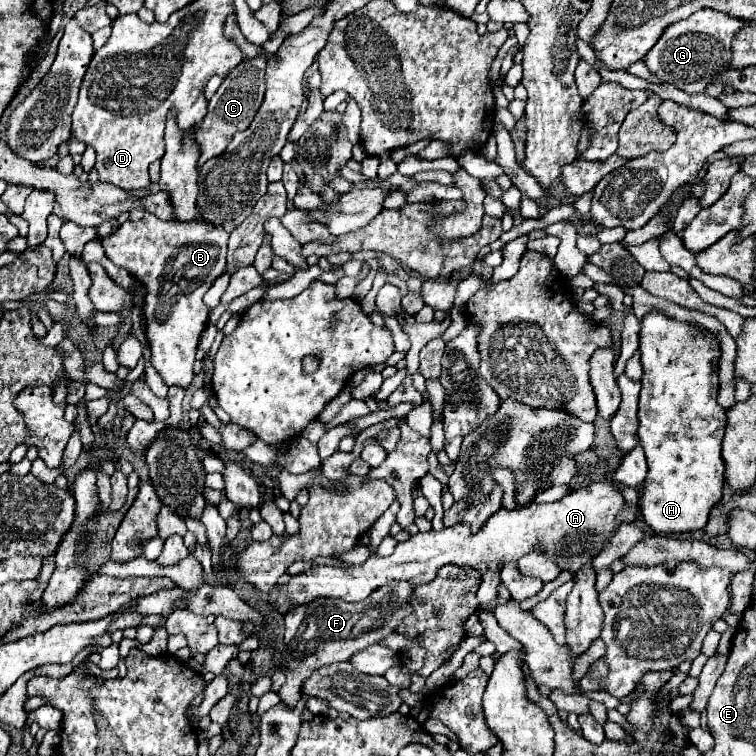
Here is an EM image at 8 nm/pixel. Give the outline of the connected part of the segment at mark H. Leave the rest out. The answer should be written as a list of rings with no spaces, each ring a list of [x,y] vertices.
[[[648,312],[640,322],[640,354],[644,376],[638,410],[638,436],[648,460],[648,474],[640,496],[640,512],[644,522],[656,534],[684,534],[702,530],[708,522],[710,510],[722,498],[724,484],[720,446],[726,428],[726,410],[718,404],[718,362],[722,358],[720,340],[702,326],[698,326],[698,334],[694,334],[696,324],[668,318],[664,312]]]

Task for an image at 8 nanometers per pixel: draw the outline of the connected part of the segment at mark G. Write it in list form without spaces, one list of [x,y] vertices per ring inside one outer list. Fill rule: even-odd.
[[[702,8],[690,18],[668,26],[666,34],[662,34],[654,50],[646,54],[644,62],[652,74],[668,84],[674,84],[678,90],[690,96],[702,94],[706,86],[712,84],[718,74],[722,74],[722,70],[732,68],[732,40],[744,26],[748,24],[742,22],[742,18],[730,18],[728,14]]]

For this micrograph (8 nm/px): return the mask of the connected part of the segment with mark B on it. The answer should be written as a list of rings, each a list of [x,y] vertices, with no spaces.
[[[144,214],[144,218],[136,222],[126,220],[114,234],[102,240],[106,256],[118,268],[134,274],[136,282],[146,288],[144,324],[150,346],[150,364],[168,386],[178,384],[186,388],[192,382],[196,348],[200,334],[208,326],[210,314],[210,308],[196,292],[200,286],[208,290],[208,286],[226,270],[226,244],[228,232],[222,228],[212,230],[212,226],[182,224],[174,220],[162,222],[152,214]]]

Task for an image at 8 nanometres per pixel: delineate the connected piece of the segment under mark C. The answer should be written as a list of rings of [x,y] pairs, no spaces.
[[[254,58],[254,60],[242,60],[222,82],[222,86],[218,88],[218,92],[212,96],[212,100],[208,102],[208,114],[206,118],[198,124],[196,128],[196,142],[200,146],[200,160],[198,166],[202,166],[206,160],[222,154],[226,150],[226,146],[230,144],[230,138],[240,132],[246,130],[250,126],[250,122],[254,120],[254,114],[258,112],[258,106],[264,98],[264,68],[266,68],[266,58]]]

